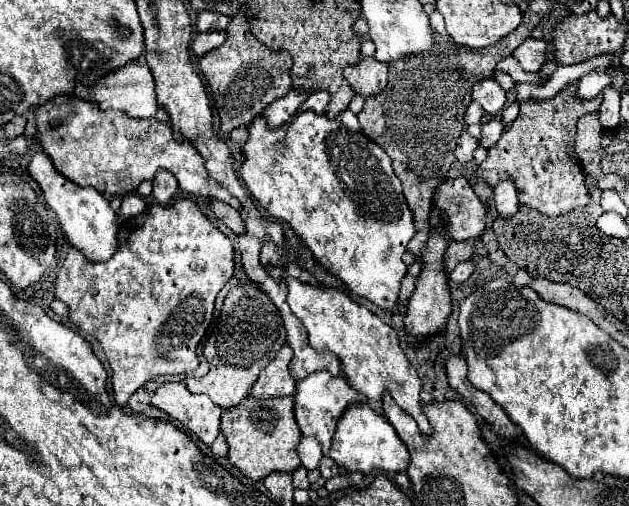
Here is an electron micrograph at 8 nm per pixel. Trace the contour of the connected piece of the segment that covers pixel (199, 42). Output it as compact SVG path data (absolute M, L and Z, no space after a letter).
M212 30L212 32L202 32L194 38L192 42L192 50L196 52L196 56L204 56L206 52L218 48L220 44L224 44L226 40L226 30Z

